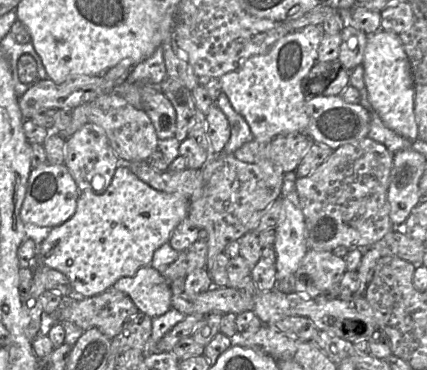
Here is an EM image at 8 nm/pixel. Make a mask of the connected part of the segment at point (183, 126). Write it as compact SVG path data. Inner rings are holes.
M169 77L158 88L169 99L175 109L176 133L174 138L181 142L188 138L188 124L197 109L191 91Z

